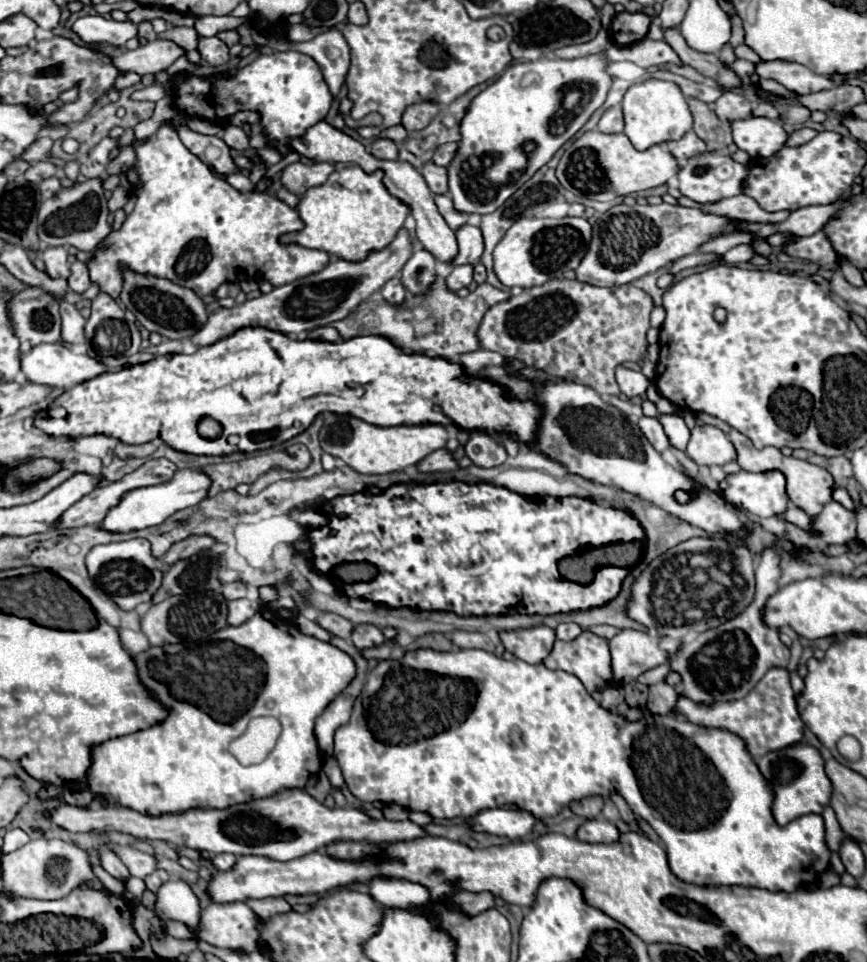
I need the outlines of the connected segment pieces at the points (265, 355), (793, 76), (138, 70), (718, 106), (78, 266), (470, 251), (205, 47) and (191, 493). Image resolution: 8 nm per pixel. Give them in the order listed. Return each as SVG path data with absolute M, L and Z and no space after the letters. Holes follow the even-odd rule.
M243 328L229 338L199 348L191 356L167 354L145 364L127 366L119 372L103 372L65 390L47 408L37 410L33 424L45 434L57 438L105 434L125 444L145 444L161 438L165 444L179 452L223 456L235 450L251 454L287 442L293 436L305 432L319 412L349 414L377 426L437 422L445 426L453 424L469 432L513 432L521 442L533 442L535 426L539 424L539 406L535 406L535 402L507 400L501 386L487 380L471 380L463 374L459 364L421 354L403 354L387 338L357 336L333 344L313 340L299 342L267 328ZM203 416L211 416L223 426L223 434L217 440L205 440L197 434L197 422ZM231 434L239 434L241 442L237 446L227 442L227 436Z
M771 60L771 62L757 62L755 72L759 78L769 78L783 84L787 90L795 94L811 94L819 90L829 90L829 78L819 76L797 62L785 60Z
M159 38L147 42L145 46L139 46L137 50L127 50L125 46L111 44L89 44L87 48L107 56L119 72L135 72L139 76L167 70L179 56L185 54L177 44Z
M723 92L721 98L713 104L713 110L719 118L733 122L733 120L743 120L743 118L751 118L753 112L753 104L737 92Z
M73 262L71 264L71 276L67 278L67 284L69 284L69 290L73 292L85 292L89 286L91 286L91 280L89 280L89 270L83 262Z
M461 226L459 230L455 230L455 236L457 236L459 252L451 260L451 264L453 266L477 264L483 254L483 236L479 234L479 228L477 226Z
M201 38L197 42L197 50L201 54L201 60L205 60L207 64L217 64L223 66L229 62L229 48L225 46L225 42L221 42L219 38Z
M177 470L175 478L171 482L165 484L157 484L157 486L143 486L143 488L133 488L129 492L125 492L119 500L117 506L113 506L107 516L103 518L103 522L99 524L101 530L105 532L135 532L135 530L143 530L143 528L151 528L161 524L165 518L169 518L171 514L175 514L177 510L189 508L199 504L209 490L211 480L199 470Z

